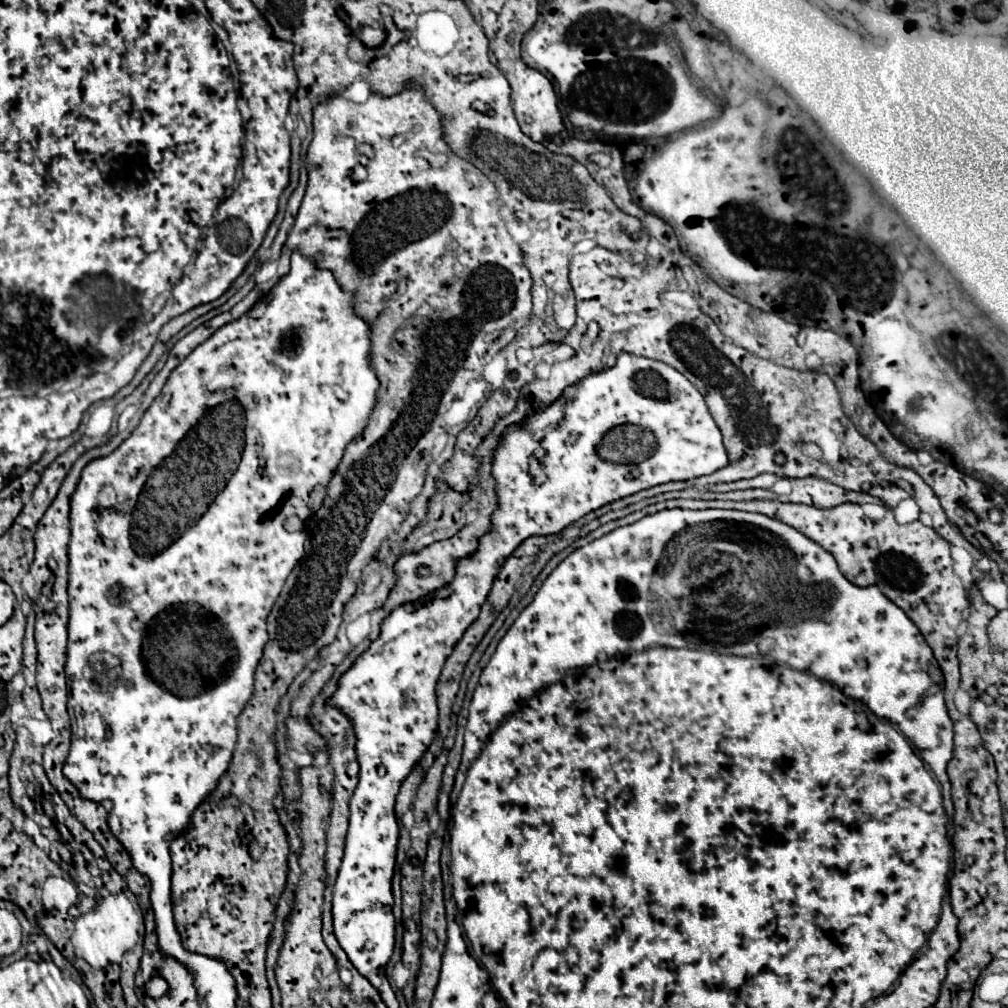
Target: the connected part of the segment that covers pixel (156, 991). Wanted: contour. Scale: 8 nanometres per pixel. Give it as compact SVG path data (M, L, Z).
M155 977L153 981L149 981L149 985L145 985L145 993L149 997L161 997L163 989L165 989L165 979L161 979L161 977Z

